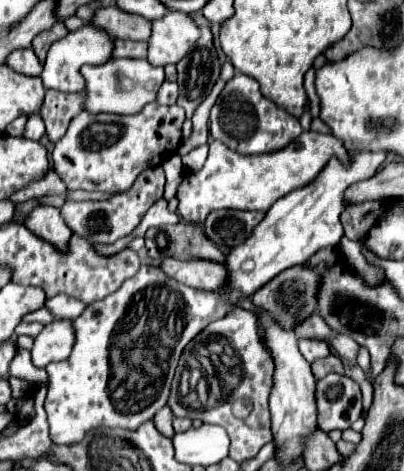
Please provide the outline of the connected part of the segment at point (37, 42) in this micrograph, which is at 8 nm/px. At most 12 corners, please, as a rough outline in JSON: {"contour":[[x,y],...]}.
{"contour":[[61,21],[33,39],[35,55],[45,61],[49,47],[67,35]]}

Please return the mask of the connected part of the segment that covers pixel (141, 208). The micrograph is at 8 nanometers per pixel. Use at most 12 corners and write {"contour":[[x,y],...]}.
{"contour":[[163,167],[107,201],[63,205],[73,235],[93,245],[127,237],[163,197]]}

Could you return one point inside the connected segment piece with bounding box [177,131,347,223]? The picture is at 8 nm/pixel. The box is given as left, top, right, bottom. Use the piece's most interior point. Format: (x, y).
(228, 180)

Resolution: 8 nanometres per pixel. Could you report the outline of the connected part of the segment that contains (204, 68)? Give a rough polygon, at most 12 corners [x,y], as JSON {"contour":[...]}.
{"contour":[[211,29],[177,63],[177,105],[187,119],[221,71]]}

